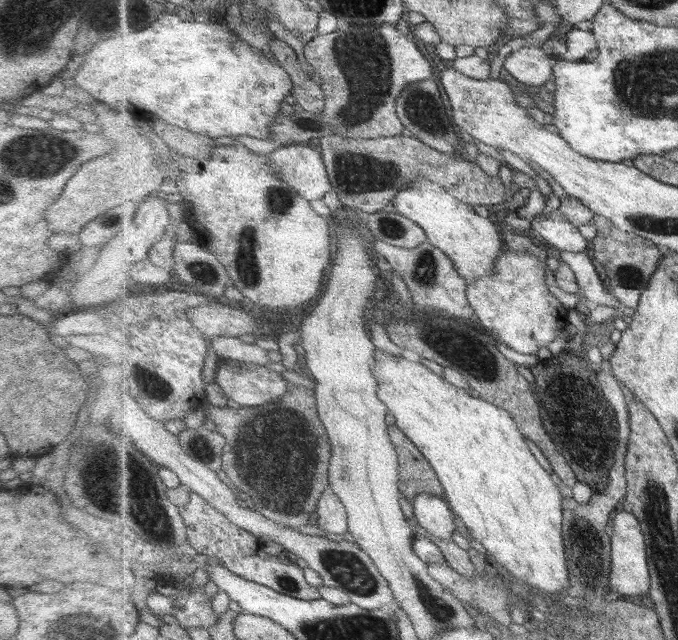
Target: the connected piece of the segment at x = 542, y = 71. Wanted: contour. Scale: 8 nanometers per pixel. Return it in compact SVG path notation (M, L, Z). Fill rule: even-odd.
M541 44L515 47L503 66L519 82L526 86L545 86L554 75L555 57L545 54Z

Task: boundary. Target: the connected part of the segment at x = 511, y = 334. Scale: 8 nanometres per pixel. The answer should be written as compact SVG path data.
M505 248L501 256L495 258L495 274L468 282L467 296L479 323L520 354L535 356L557 338L559 330L569 328L569 309L549 292L545 284L546 266L546 260L538 259L527 250Z

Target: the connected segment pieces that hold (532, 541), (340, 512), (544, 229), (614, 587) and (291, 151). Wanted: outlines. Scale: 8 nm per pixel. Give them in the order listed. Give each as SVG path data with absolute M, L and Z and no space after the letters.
M377 349L373 368L379 382L379 398L395 418L395 424L431 463L446 490L445 499L454 514L464 520L474 540L490 553L488 560L500 564L518 580L530 585L531 589L538 589L546 595L560 595L567 590L571 570L567 566L563 537L563 494L553 482L550 471L545 470L533 455L526 436L511 413L450 384L418 361L387 355Z
M327 487L318 504L317 524L319 528L332 534L348 534L349 518L343 501L331 487Z
M559 207L555 208L553 214L549 213L547 220L531 221L531 230L535 239L541 243L550 243L559 251L588 252L591 247L591 240L585 238L577 229L575 224L565 218Z
M626 510L616 513L612 520L613 571L611 571L610 592L621 596L640 597L649 594L651 587L650 555L647 554L646 535L642 523Z
M311 144L278 146L268 154L269 166L307 200L321 200L333 190L322 152Z

